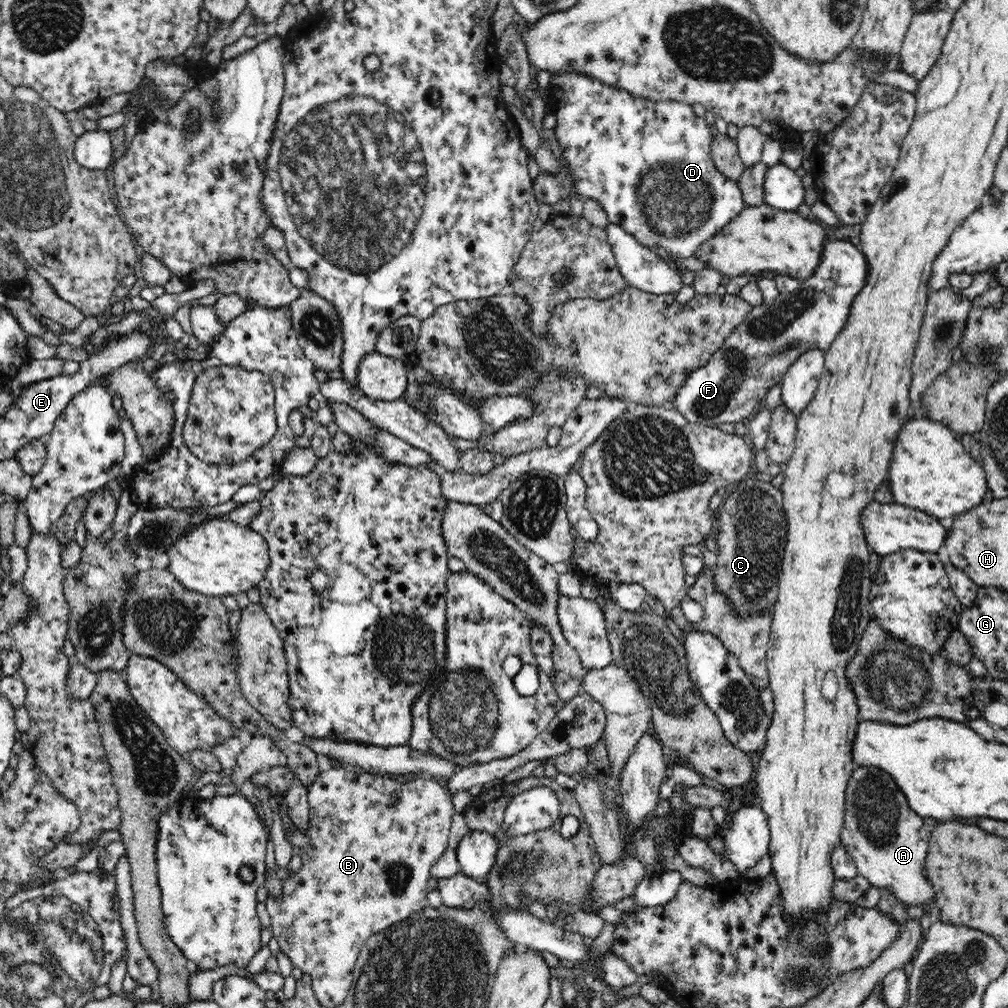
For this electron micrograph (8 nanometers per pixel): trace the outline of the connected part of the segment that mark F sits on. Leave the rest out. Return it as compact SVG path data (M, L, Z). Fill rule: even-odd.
M826 237L821 248L820 264L812 277L801 281L801 286L792 292L781 293L772 303L763 303L748 312L748 316L737 324L735 330L725 338L722 347L708 362L695 368L678 387L674 400L666 405L680 413L692 424L716 427L723 422L740 422L760 406L766 394L776 382L782 380L789 366L802 354L812 348L826 352L830 344L842 332L854 296L864 288L868 280L868 265L862 252L850 241L841 241Z

